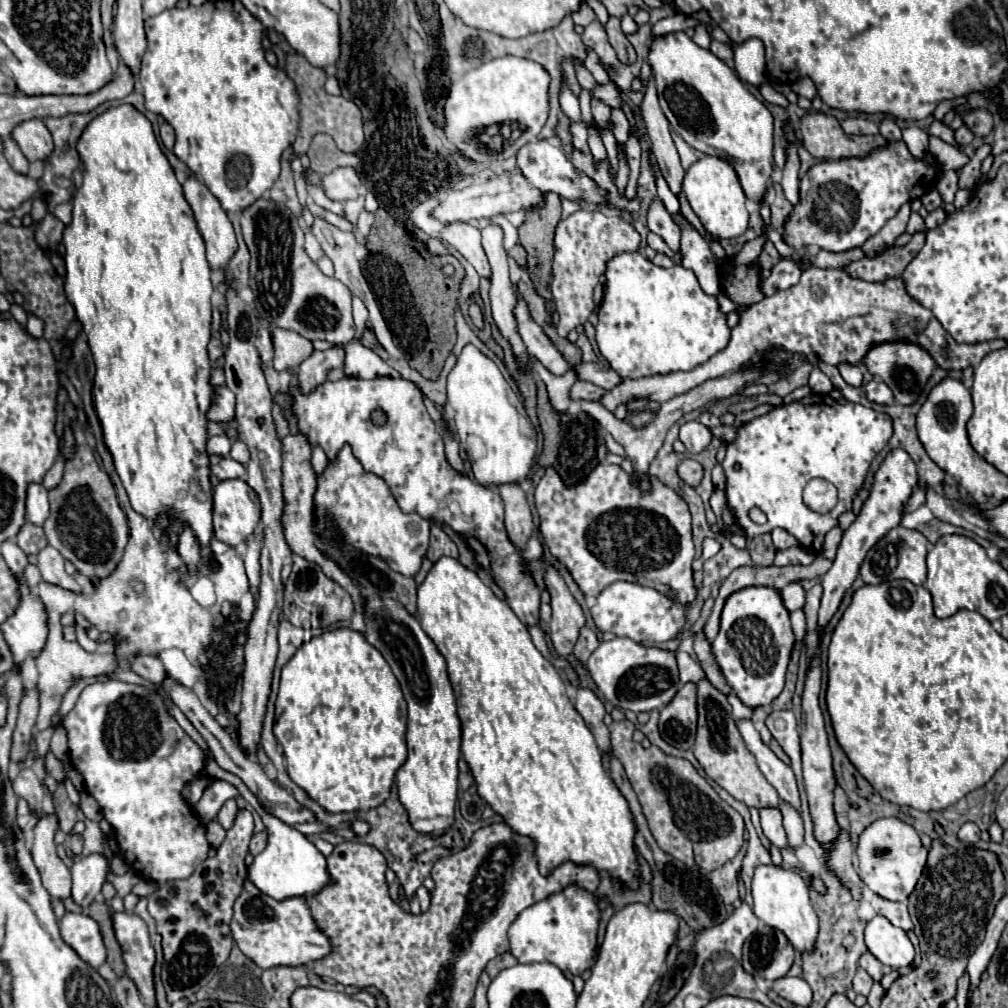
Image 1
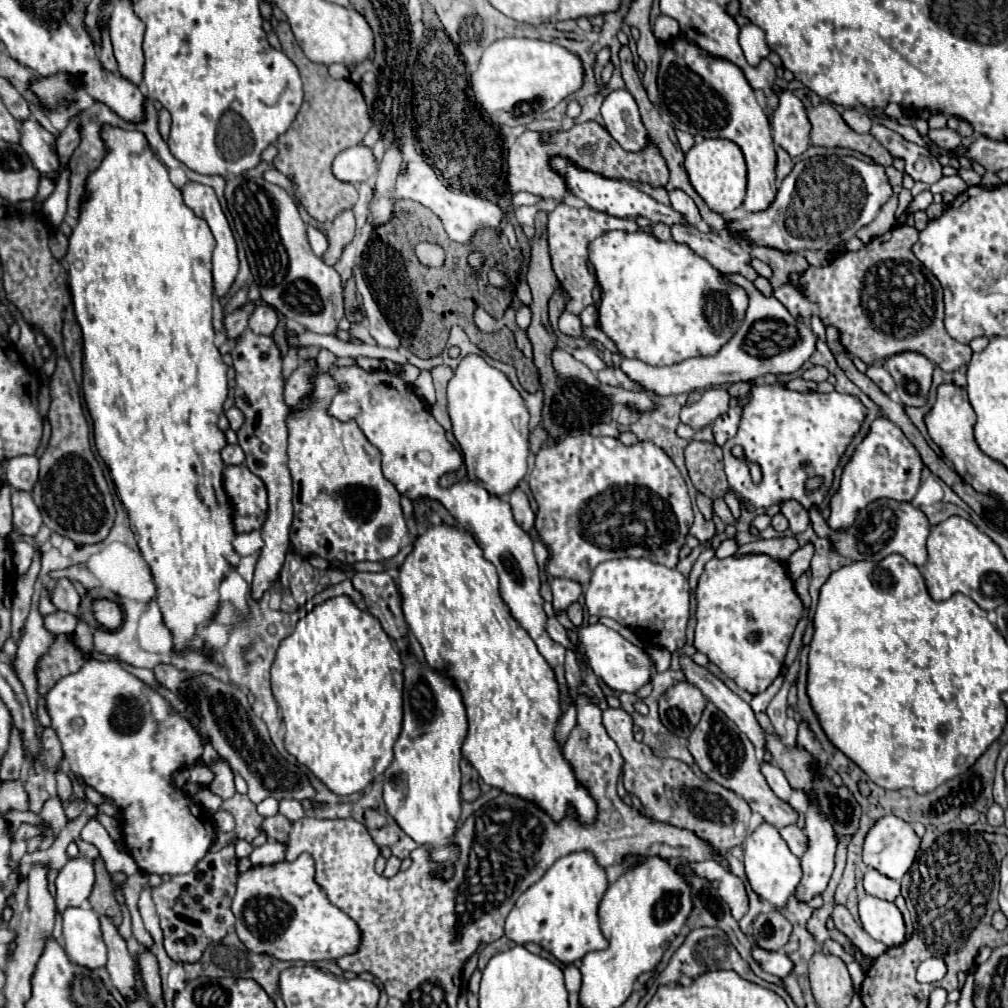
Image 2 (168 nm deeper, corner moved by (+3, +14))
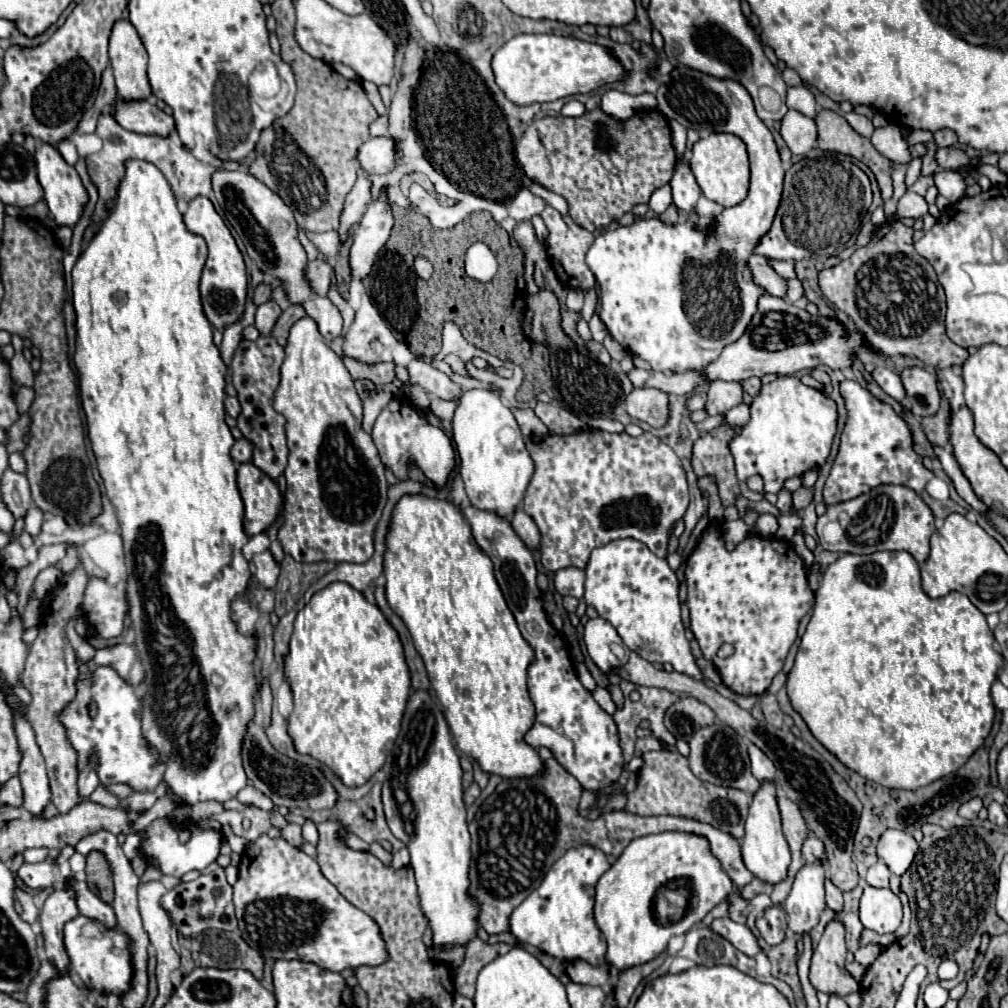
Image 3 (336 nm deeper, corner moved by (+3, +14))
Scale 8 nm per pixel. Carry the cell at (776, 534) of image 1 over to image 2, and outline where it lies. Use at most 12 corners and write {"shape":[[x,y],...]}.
{"shape":[[795,500],[781,506],[789,530],[801,534],[811,524],[809,512]]}

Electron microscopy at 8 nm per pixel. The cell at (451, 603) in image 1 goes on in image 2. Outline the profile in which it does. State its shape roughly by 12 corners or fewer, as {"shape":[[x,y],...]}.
{"shape":[[429,526],[405,620],[461,690],[483,782],[553,822],[597,802],[557,676],[473,536]]}

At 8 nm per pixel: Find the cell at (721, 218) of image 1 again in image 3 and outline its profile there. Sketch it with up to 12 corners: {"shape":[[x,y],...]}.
{"shape":[[735,134],[691,150],[703,196],[725,208],[745,200],[749,160]]}

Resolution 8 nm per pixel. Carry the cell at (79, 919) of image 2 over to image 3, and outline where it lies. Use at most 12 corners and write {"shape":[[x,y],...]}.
{"shape":[[85,916],[65,924],[71,972],[89,990],[131,988],[129,936],[83,934]]}

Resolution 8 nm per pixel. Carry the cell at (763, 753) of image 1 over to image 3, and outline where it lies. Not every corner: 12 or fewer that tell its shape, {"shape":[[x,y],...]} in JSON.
{"shape":[[639,540],[591,552],[585,602],[629,650],[703,680],[679,582]]}

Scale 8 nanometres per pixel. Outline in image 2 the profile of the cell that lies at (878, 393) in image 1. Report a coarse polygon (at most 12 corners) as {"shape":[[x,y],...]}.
{"shape":[[871,364],[867,374],[885,394],[895,390],[891,374],[881,364]]}

